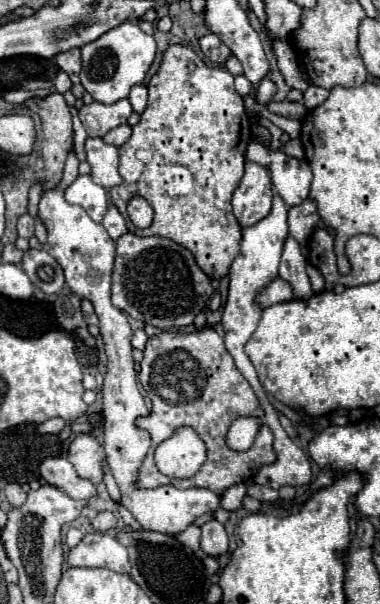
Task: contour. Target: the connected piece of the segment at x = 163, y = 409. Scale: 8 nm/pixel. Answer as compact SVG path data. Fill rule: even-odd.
M206 327L202 331L166 331L154 337L148 337L144 359L142 359L140 383L152 399L152 413L144 419L138 419L138 425L144 427L152 437L152 447L148 451L148 459L140 467L138 487L158 487L158 485L174 485L180 489L186 487L206 487L218 495L222 495L230 485L244 483L254 477L254 473L262 465L270 465L276 459L272 449L274 435L268 425L260 427L260 435L254 441L250 451L232 451L226 447L226 431L238 417L262 417L260 403L256 403L256 395L244 375L234 365L234 359L228 355L224 347L224 339L212 329ZM190 425L194 427L208 447L208 461L204 469L200 469L190 479L172 479L160 475L154 465L154 449L158 443L168 439L176 427Z

